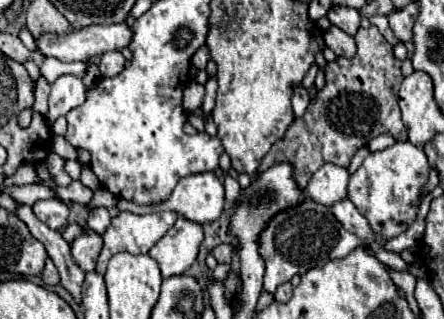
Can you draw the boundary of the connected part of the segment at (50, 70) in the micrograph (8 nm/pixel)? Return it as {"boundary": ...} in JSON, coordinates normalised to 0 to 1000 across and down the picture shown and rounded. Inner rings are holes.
{"boundary":[[[104,179],[99,197],[90,204],[90,235],[117,266],[131,241],[140,235],[171,235],[171,241],[185,241],[194,223],[189,197],[144,197],[144,191],[131,191],[122,179]]]}

